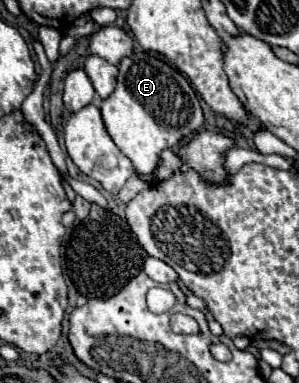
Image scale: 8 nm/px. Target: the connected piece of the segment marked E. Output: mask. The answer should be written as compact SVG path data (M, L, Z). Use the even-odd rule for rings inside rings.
M144 52L134 54L124 58L118 70L116 90L100 106L102 118L110 138L132 160L136 172L152 174L158 168L162 150L176 148L184 138L202 128L202 108L190 82L154 56Z

